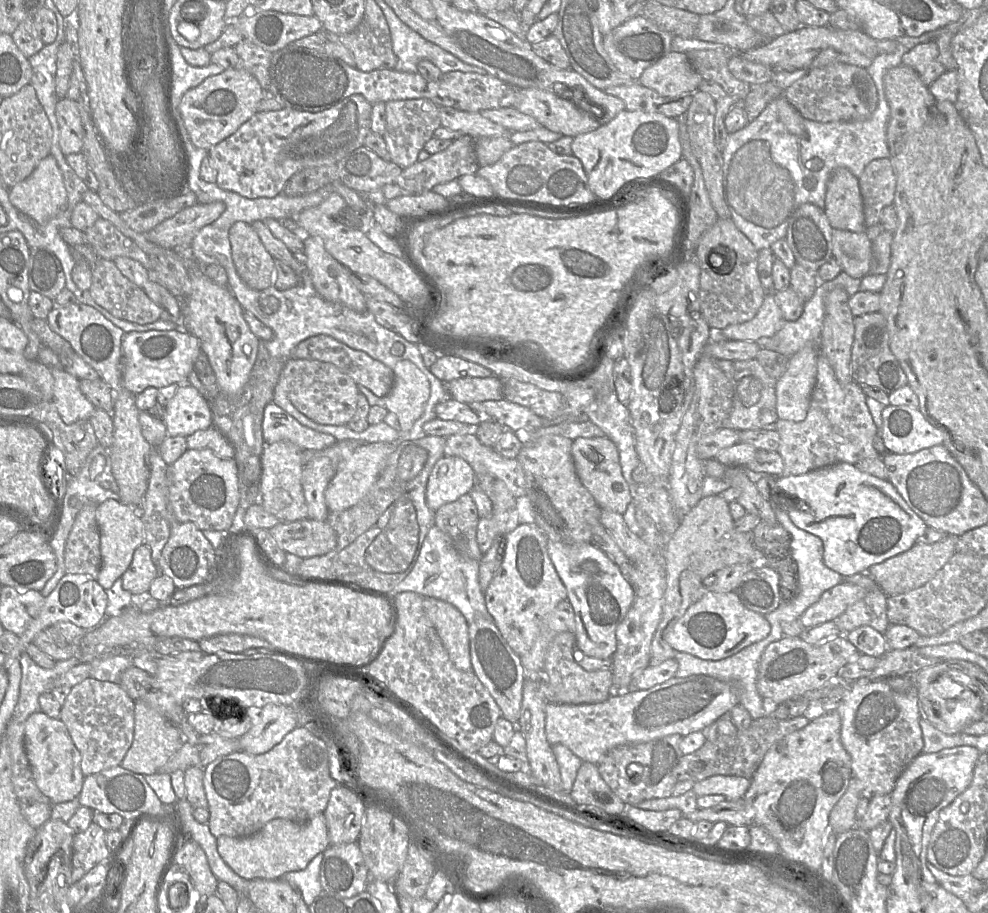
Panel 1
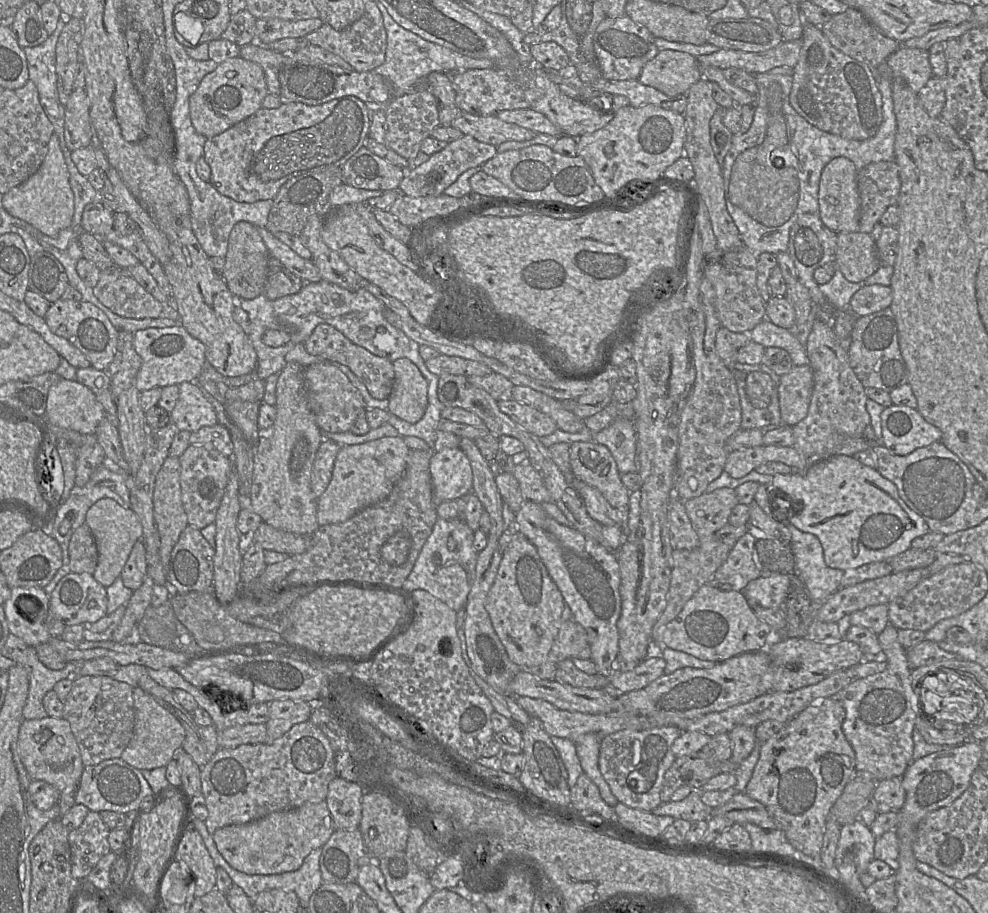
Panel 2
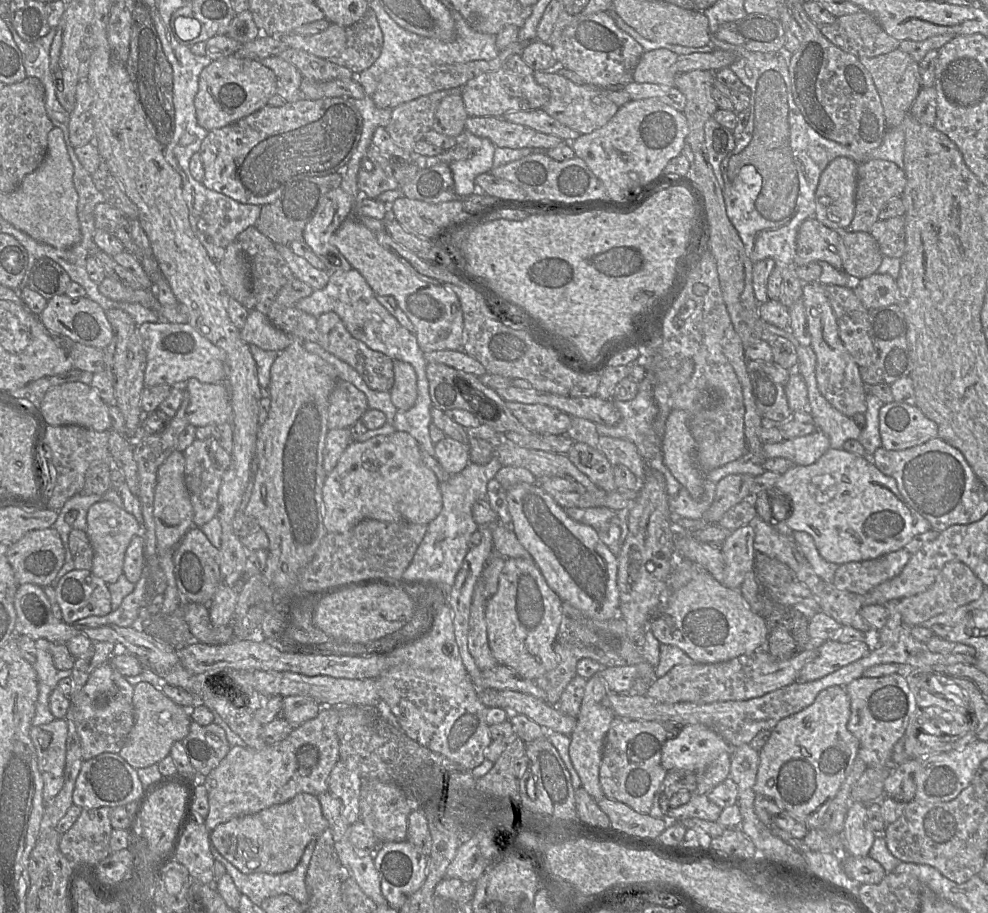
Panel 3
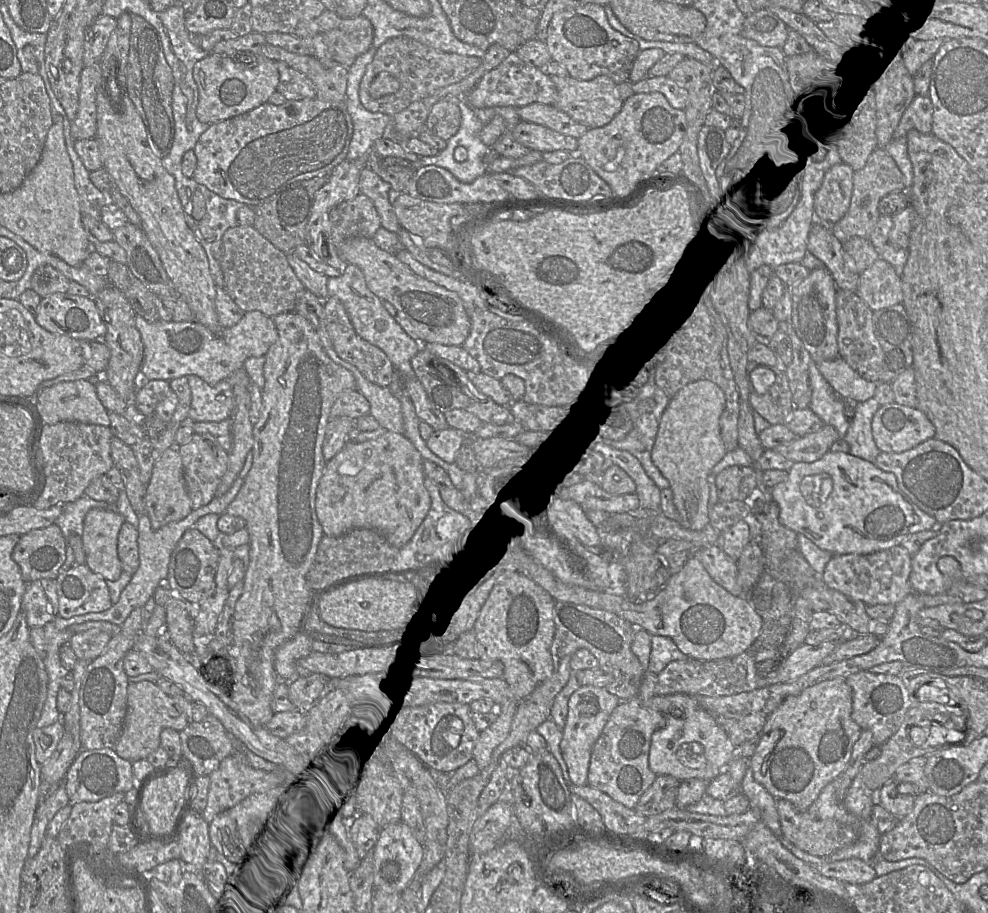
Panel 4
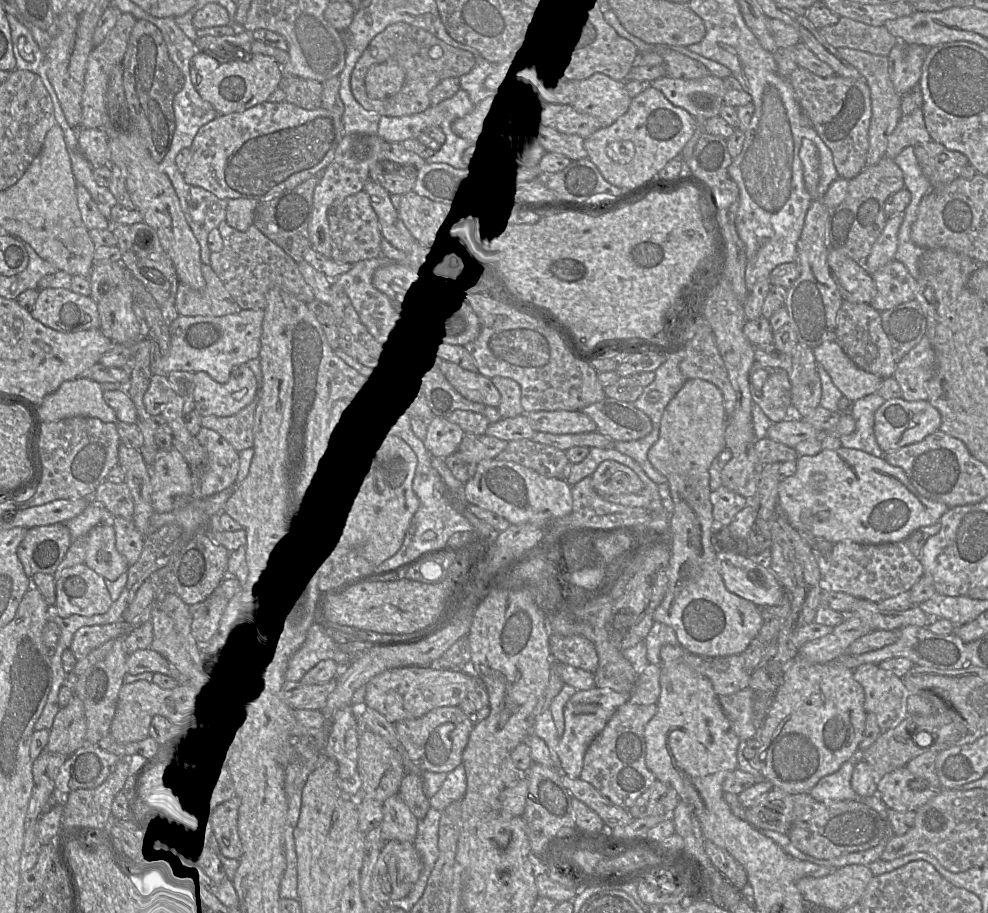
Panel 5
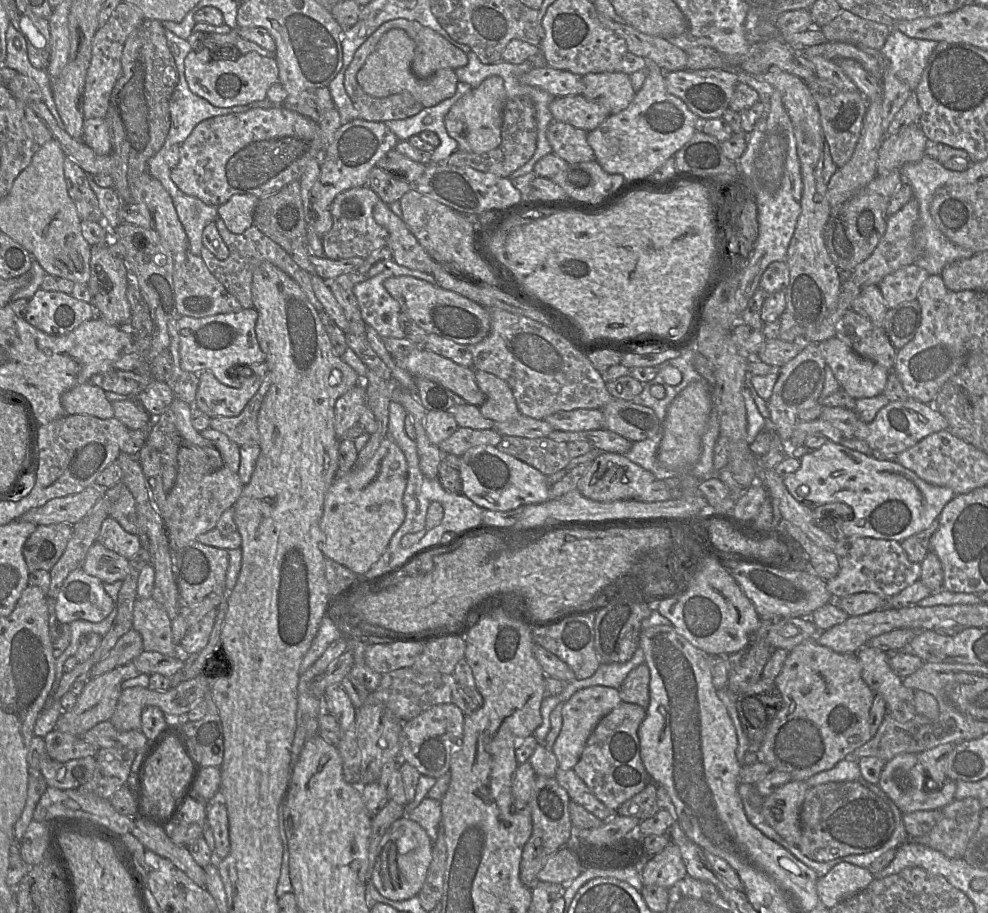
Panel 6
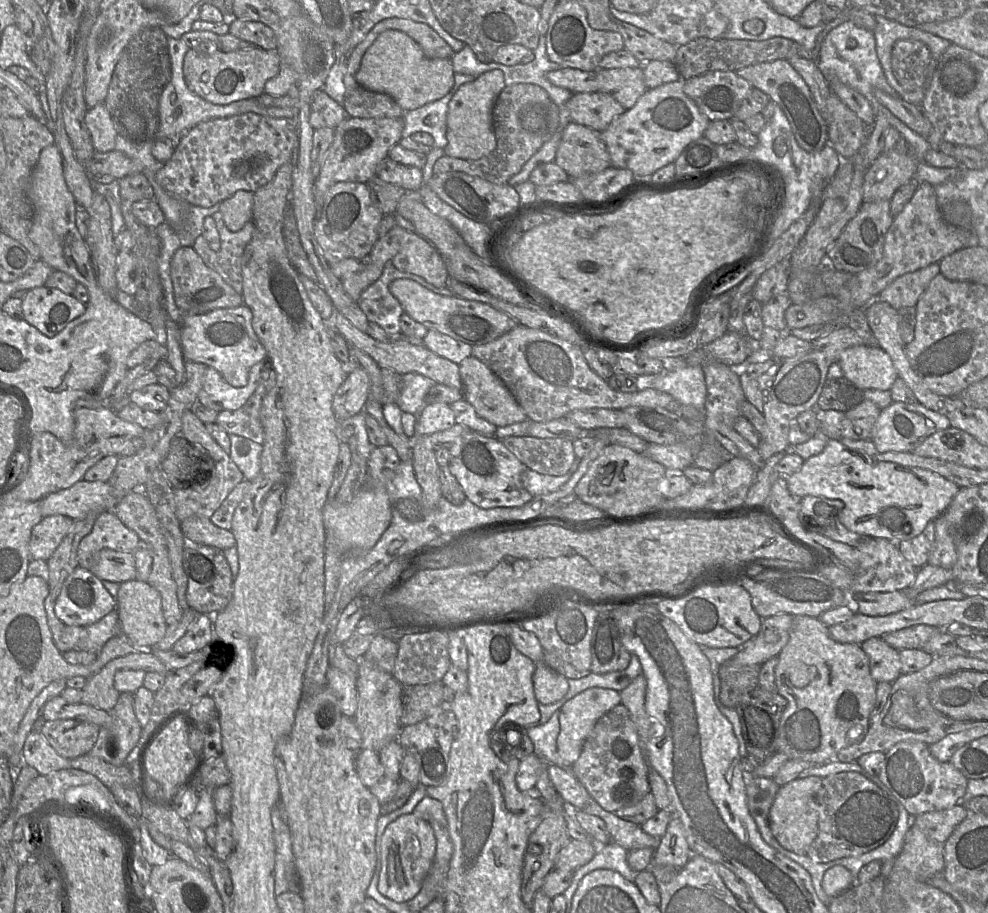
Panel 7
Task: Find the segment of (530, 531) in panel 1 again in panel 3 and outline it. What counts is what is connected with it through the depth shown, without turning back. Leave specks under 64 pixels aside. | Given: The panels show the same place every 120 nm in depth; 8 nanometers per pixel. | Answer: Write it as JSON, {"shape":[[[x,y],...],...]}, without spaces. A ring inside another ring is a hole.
{"shape":[[[506,558],[497,592],[487,600],[485,619],[488,643],[498,664],[535,681],[555,669],[554,643],[561,622],[562,601],[549,587],[534,560]]]}

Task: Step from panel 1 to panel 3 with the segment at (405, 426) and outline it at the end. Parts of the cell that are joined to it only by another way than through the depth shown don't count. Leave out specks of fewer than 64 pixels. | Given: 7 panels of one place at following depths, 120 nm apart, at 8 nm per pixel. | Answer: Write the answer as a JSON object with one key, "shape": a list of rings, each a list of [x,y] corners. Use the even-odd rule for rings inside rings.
{"shape":[[[393,360],[394,384],[390,390],[393,405],[399,410],[409,410],[416,402],[417,375],[407,362]]]}

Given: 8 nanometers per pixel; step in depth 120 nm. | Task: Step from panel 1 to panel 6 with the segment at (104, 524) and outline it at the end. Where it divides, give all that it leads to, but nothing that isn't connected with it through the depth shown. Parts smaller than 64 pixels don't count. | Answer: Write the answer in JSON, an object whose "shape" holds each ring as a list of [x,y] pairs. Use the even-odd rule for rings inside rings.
{"shape":[[[96,541],[89,548],[82,569],[103,583],[114,583],[127,576],[129,560]]]}

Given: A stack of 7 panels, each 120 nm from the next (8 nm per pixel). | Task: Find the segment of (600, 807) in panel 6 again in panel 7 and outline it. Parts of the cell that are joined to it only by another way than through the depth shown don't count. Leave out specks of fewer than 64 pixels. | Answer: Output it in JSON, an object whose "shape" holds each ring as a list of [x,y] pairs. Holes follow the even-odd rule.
{"shape":[[[548,764],[547,772],[560,799],[577,810],[583,810],[591,798],[586,789],[572,774],[570,768]]]}

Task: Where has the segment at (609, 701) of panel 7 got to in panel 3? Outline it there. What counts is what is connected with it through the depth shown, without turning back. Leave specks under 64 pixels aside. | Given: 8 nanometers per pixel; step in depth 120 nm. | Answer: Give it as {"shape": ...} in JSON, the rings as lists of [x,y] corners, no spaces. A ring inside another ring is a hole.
{"shape":[[[595,674],[587,680],[580,711],[577,716],[577,725],[571,734],[571,743],[569,745],[569,755],[580,777],[581,787],[595,800],[601,800],[605,797],[599,782],[599,769],[606,735],[613,719],[616,717],[609,707],[603,705],[603,700],[608,693],[610,692],[606,682],[600,674]]]}

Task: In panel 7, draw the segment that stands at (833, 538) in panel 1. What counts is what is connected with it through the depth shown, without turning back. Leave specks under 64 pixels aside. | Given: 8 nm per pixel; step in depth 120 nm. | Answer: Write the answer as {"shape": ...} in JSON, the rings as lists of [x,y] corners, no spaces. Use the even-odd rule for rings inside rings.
{"shape":[[[829,439],[821,453],[806,459],[798,471],[785,479],[788,490],[798,499],[811,495],[841,500],[844,508],[838,512],[838,518],[848,530],[864,537],[893,542],[912,539],[923,532],[928,522],[944,513],[961,489],[940,474],[892,462],[876,461],[866,454],[850,450],[836,439]]]}

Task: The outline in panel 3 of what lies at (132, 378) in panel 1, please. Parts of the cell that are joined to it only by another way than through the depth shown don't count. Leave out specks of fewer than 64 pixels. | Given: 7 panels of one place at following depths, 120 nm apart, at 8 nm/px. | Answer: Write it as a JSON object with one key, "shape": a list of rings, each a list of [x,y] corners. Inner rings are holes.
{"shape":[[[143,323],[139,326],[139,334],[146,351],[145,387],[181,386],[190,378],[209,384],[225,383],[225,351],[212,344],[189,323]]]}

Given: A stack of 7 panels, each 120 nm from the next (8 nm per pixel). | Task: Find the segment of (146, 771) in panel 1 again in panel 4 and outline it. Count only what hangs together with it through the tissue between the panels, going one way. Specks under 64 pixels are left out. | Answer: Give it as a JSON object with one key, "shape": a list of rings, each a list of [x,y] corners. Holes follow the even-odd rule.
{"shape":[[[150,681],[129,683],[126,704],[121,735],[114,751],[119,757],[130,762],[145,760],[160,747],[160,734],[164,728],[172,728],[180,732],[193,722],[193,702],[186,695],[169,696],[156,683]]]}

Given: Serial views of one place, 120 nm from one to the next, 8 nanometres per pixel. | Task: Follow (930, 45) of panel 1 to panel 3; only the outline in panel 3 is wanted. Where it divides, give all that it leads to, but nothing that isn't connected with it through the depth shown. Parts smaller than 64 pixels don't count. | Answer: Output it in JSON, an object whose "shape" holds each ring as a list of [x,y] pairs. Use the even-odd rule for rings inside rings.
{"shape":[[[899,48],[874,57],[860,57],[860,62],[869,71],[876,86],[884,110],[886,129],[902,126],[902,122],[922,88],[919,63]]]}

